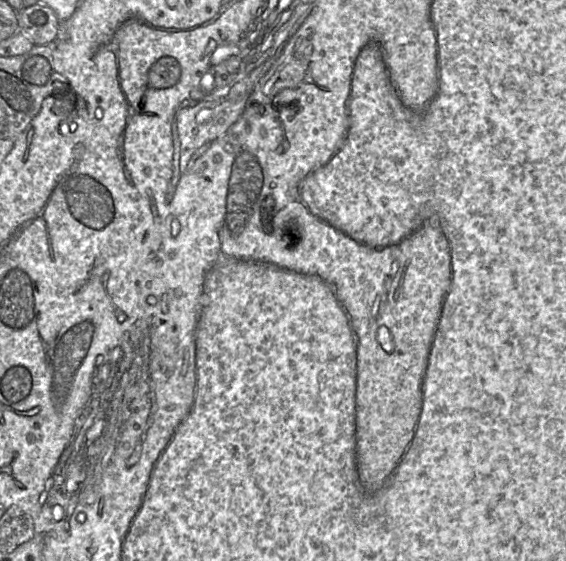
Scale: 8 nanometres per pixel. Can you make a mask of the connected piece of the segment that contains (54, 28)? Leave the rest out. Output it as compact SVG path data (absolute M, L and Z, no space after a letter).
M34 4L17 11L19 31L34 45L49 45L57 37L60 22L45 4Z

